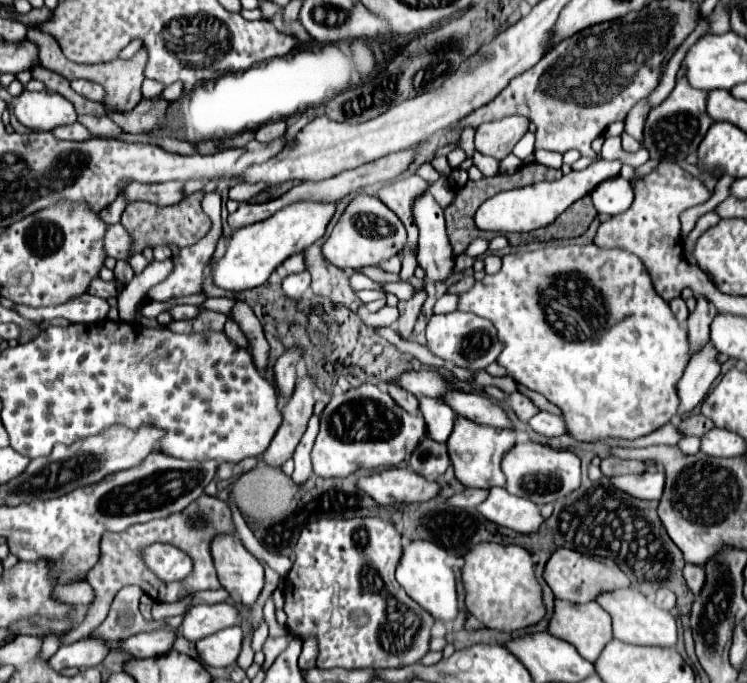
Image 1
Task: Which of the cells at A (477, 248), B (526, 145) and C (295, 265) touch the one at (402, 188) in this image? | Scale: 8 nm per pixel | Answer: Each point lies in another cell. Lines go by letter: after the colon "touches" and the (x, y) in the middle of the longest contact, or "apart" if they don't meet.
A: apart
B: apart
C: apart

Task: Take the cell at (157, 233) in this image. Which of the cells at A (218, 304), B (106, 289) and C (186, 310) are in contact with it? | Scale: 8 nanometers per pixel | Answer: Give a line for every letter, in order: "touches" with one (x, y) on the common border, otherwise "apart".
A: apart
B: apart
C: apart

